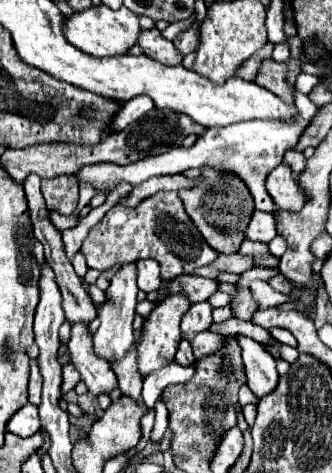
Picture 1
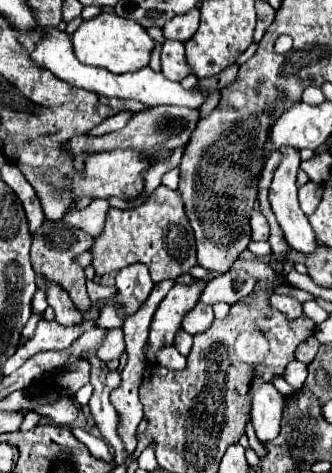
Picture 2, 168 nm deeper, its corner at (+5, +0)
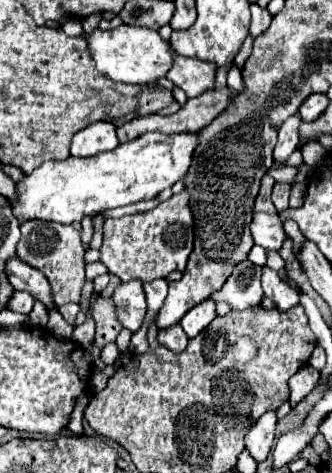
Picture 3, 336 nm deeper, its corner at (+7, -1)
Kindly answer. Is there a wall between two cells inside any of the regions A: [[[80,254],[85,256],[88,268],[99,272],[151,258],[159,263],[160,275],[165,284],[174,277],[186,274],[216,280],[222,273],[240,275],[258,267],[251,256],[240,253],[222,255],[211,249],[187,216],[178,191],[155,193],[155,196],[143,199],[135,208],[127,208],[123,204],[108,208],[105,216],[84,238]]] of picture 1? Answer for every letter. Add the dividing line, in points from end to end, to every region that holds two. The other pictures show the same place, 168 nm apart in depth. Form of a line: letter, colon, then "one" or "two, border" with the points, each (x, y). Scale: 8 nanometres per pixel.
A: two, border (218, 254), (211, 262), (198, 267), (192, 274)

